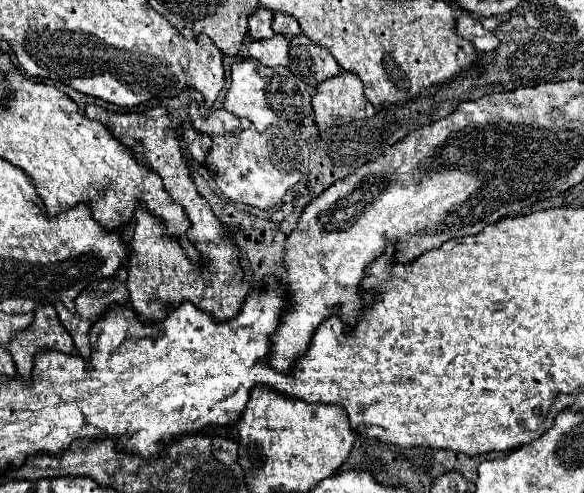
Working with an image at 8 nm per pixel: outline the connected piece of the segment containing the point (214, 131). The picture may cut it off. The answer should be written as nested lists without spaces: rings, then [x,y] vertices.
[[[189,103],[189,115],[191,115],[191,119],[193,119],[191,123],[193,123],[195,131],[199,131],[199,133],[203,133],[203,135],[209,135],[209,137],[227,135],[227,133],[239,135],[239,133],[243,131],[241,121],[239,121],[235,115],[227,113],[225,109],[213,111],[213,113],[209,113],[207,117],[203,117],[201,111],[199,111],[199,107],[197,107],[195,103]]]

